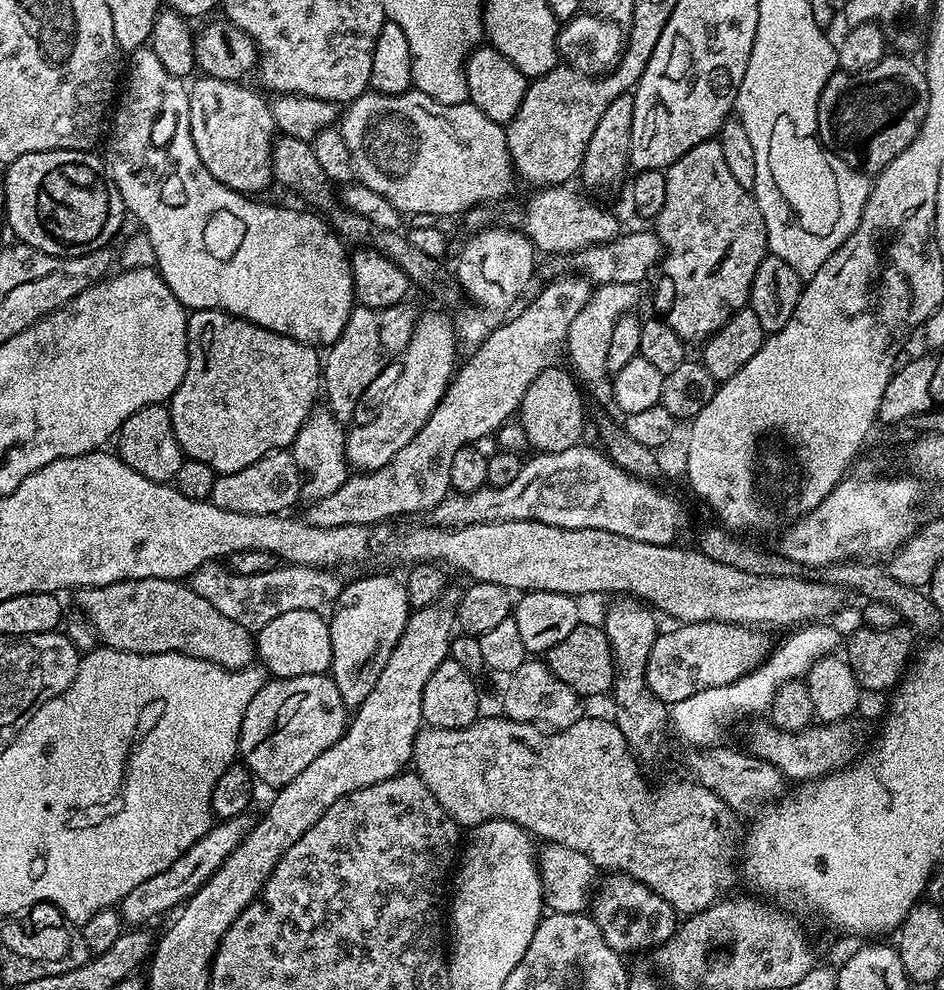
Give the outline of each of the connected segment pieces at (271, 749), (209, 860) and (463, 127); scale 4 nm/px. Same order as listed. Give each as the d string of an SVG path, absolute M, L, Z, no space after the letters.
M302 674L298 678L272 678L264 683L258 694L254 694L254 698L250 698L250 706L246 706L240 727L238 756L259 783L261 780L272 790L278 790L298 778L298 774L302 774L302 770L306 770L306 766L310 766L322 750L330 750L330 746L344 736L349 723L350 709L342 702L342 694L338 694L338 686L334 686L331 675Z
M245 814L219 821L215 826L209 828L205 836L198 838L194 846L187 848L174 863L166 866L162 874L154 874L154 878L146 878L146 882L138 882L138 886L134 886L130 894L120 899L119 919L123 923L125 920L128 923L125 925L128 926L144 926L147 925L144 924L147 920L152 920L155 916L162 915L163 912L170 911L171 913L179 909L184 901L189 900L219 870L222 862L226 862L226 858L230 858L234 849L244 841L244 835L251 830L254 823L253 817L250 817L251 815Z
M369 90L343 109L338 127L342 138L346 138L346 150L350 150L355 179L374 190L374 194L382 194L402 214L456 216L488 206L491 200L502 199L512 188L514 169L505 125L486 118L470 102L446 106L415 90L402 94Z

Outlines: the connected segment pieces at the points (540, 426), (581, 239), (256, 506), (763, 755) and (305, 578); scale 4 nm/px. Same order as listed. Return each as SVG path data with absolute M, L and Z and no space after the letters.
M560 366L548 368L526 390L518 409L518 423L524 429L524 438L536 447L537 453L561 452L577 447L584 436L584 400L580 397L581 385L571 371L563 372Z
M549 186L531 193L524 208L526 235L541 253L573 252L606 243L621 235L620 220L612 212L603 212L594 204L576 196L572 186Z
M291 451L268 452L258 462L246 466L237 472L225 472L217 475L211 501L222 510L234 510L238 514L251 516L275 516L287 513L288 508L301 499L300 472Z
M840 720L837 724L821 724L814 722L802 731L782 731L770 722L765 722L752 738L753 755L760 760L768 761L787 779L795 782L807 782L820 779L832 771L849 767L861 753L860 742L850 730L851 721Z
M223 563L203 564L190 576L190 586L206 602L226 614L236 624L249 630L259 630L266 622L274 622L278 614L287 614L289 610L320 610L323 604L335 605L342 587L335 571L326 568L311 568L301 564L284 564L266 570L262 574L238 574Z

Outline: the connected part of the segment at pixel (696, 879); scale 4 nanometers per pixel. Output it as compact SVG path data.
M503 714L486 716L477 718L473 724L465 728L421 727L412 746L411 763L414 765L416 775L422 778L422 782L426 782L430 794L434 794L434 798L438 798L442 810L446 810L448 817L461 829L477 828L479 824L487 820L513 820L519 828L523 828L533 837L541 836L541 841L549 844L561 844L569 847L570 850L578 851L579 854L584 854L595 864L597 869L609 868L610 871L614 872L613 874L630 876L638 882L644 883L654 894L665 899L681 917L693 916L694 913L706 910L710 905L717 903L727 893L724 891L735 880L738 880L737 865L736 868L732 865L736 856L738 860L738 841L742 836L742 828L740 832L740 824L736 821L739 820L737 813L733 812L732 807L726 802L722 802L722 798L718 798L718 794L714 794L706 786L697 784L691 778L672 780L669 784L660 784L657 786L656 792L654 789L648 788L643 774L640 773L641 761L636 753L628 747L628 739L622 734L622 730L618 730L618 726L611 719L599 720L598 717L592 716L589 720L587 717L574 722L574 726L548 731L541 730L534 724L509 720Z

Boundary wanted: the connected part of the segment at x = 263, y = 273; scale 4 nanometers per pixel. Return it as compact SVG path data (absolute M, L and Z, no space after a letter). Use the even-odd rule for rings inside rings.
M148 46L137 48L135 52L131 53L127 57L126 68L126 79L123 81L118 103L110 116L110 131L107 133L106 143L103 145L103 148L105 148L104 152L102 151L102 159L112 183L116 185L118 194L122 198L125 209L130 213L131 219L133 216L134 219L140 220L139 227L150 238L150 246L154 246L154 254L156 255L154 267L166 282L166 286L170 286L170 290L178 297L185 309L219 308L222 312L228 312L232 316L249 320L266 330L274 330L278 334L289 336L303 344L332 345L344 333L346 322L357 303L354 282L352 281L352 262L345 241L332 231L332 225L327 219L319 220L316 217L319 215L315 211L304 210L308 212L299 212L296 208L279 208L276 204L263 204L260 198L253 198L251 195L236 192L232 188L227 188L222 182L218 182L218 178L214 178L210 174L210 170L206 170L206 166L202 166L202 158L198 158L198 150L194 150L194 138L190 138L189 89L186 87L185 81L181 77L168 73L162 67L162 61L153 54L151 47Z

